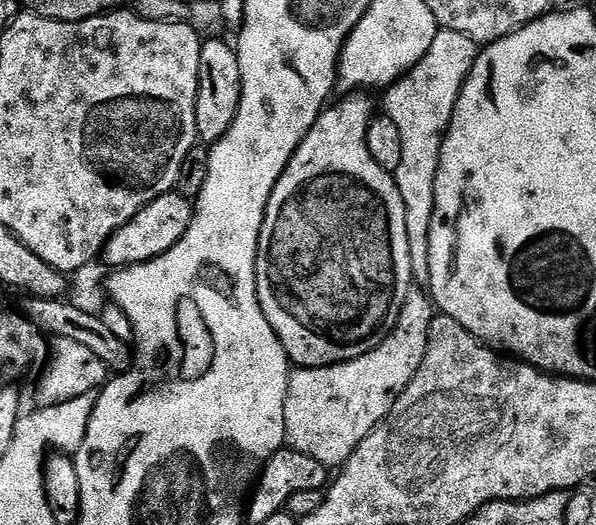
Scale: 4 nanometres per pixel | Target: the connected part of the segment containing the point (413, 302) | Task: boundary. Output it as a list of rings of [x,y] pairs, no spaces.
[[[411,289],[400,309],[398,324],[375,349],[352,361],[331,367],[291,370],[284,401],[285,446],[316,457],[327,469],[341,468],[352,453],[383,423],[404,389],[416,377],[428,349],[428,333],[436,314],[433,298],[425,290]]]

